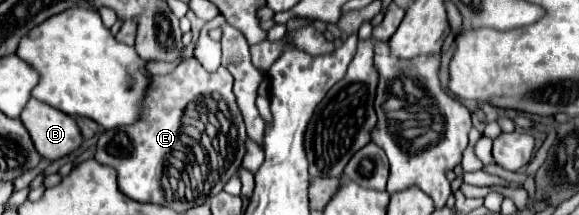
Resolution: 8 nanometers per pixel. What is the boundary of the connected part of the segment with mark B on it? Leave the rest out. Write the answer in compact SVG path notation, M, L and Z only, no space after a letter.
M34 97L26 103L20 119L26 125L38 153L48 161L56 161L76 151L84 141L74 117Z

